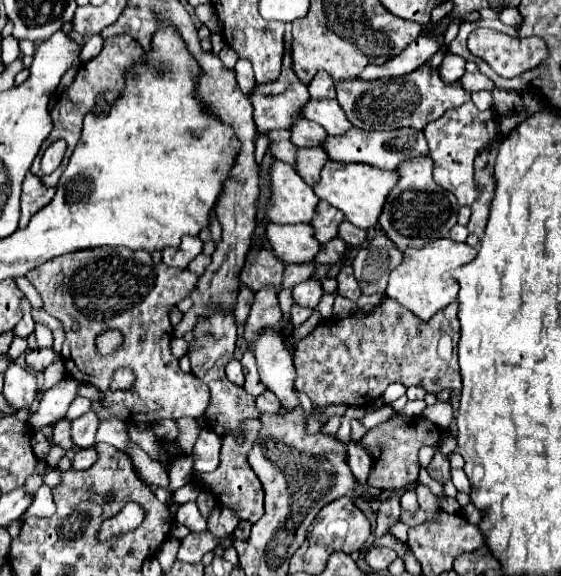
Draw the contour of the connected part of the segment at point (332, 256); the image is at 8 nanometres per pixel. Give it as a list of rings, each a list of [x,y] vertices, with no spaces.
[[[334,237],[332,241],[328,241],[328,243],[322,243],[322,249],[320,249],[320,253],[316,253],[316,263],[324,263],[324,265],[332,265],[332,263],[336,263],[340,257],[342,257],[342,253],[346,251],[346,243],[344,241],[340,241],[338,237]]]

